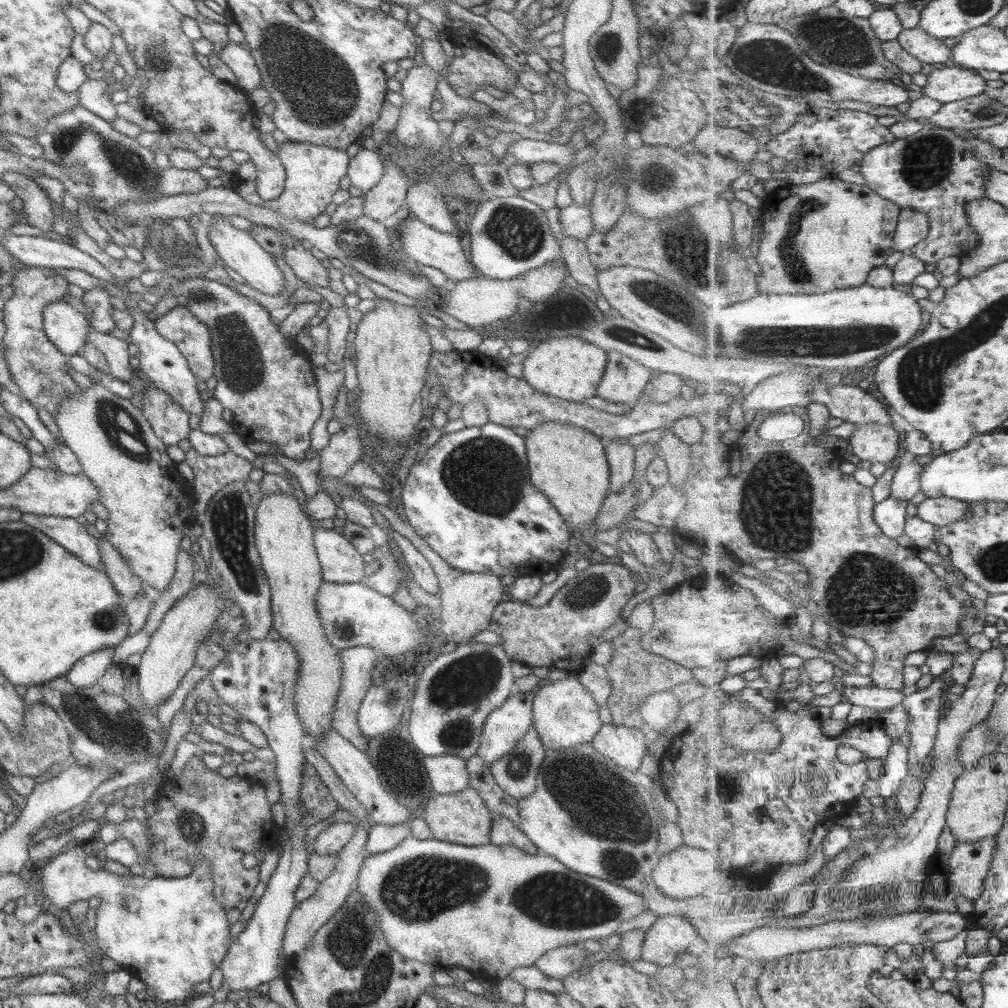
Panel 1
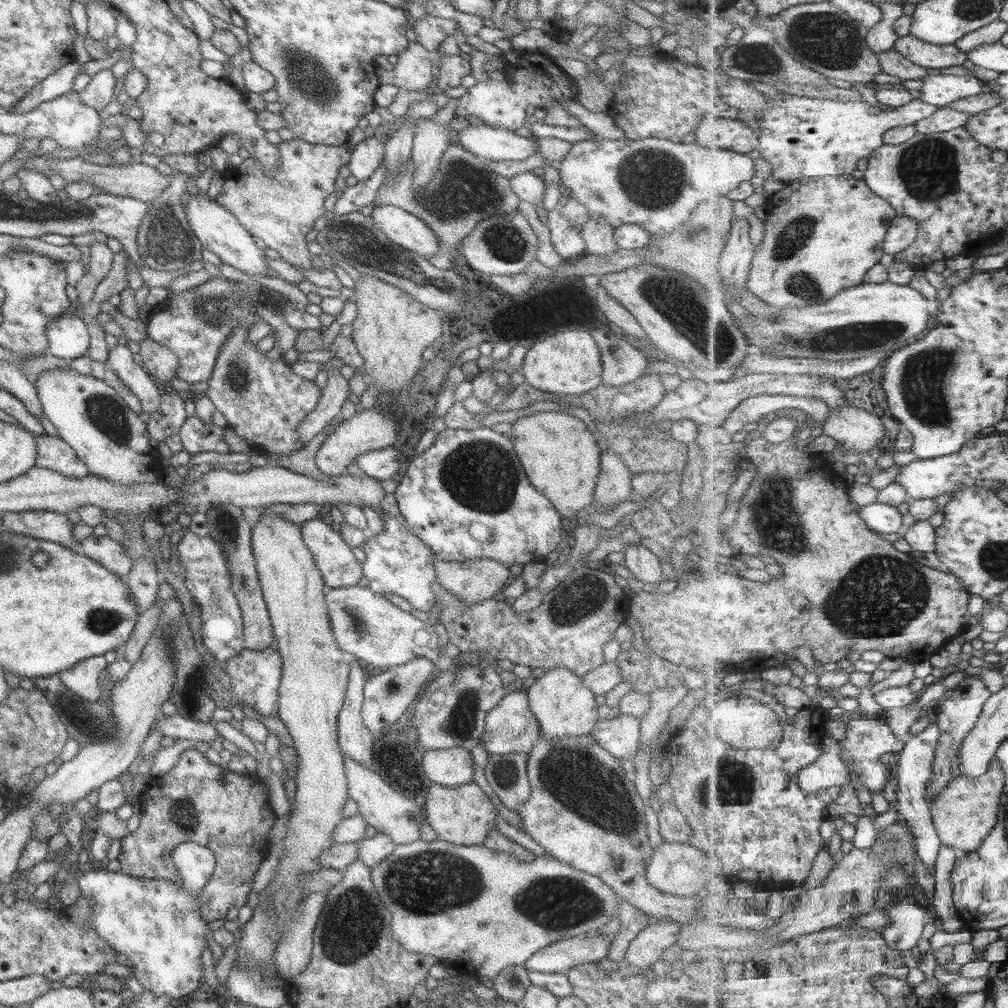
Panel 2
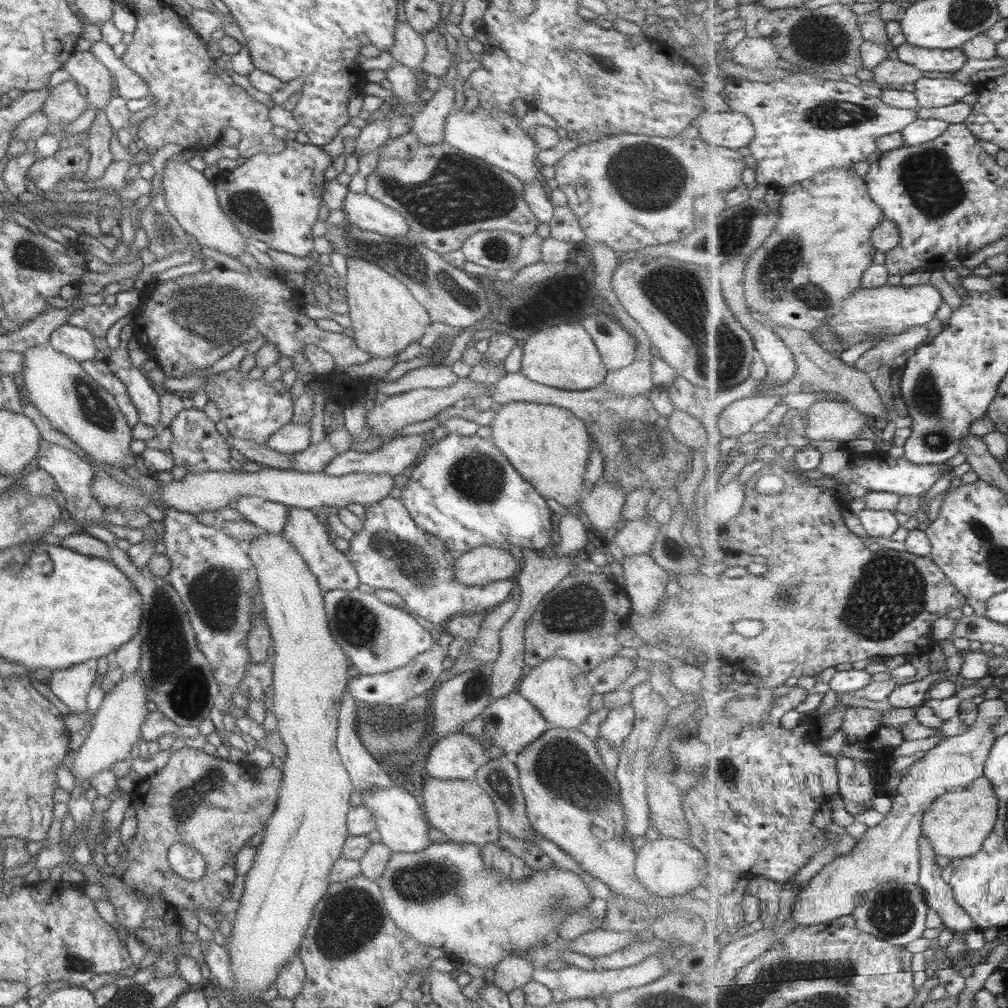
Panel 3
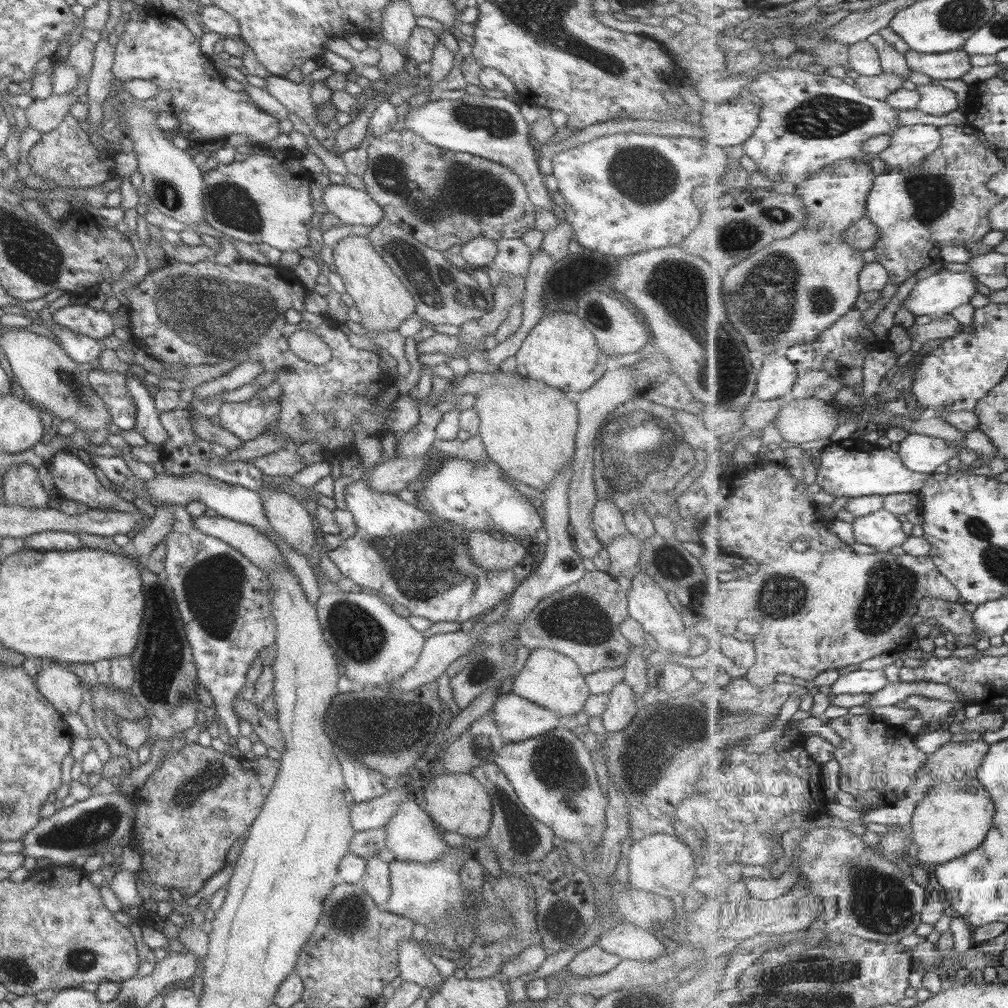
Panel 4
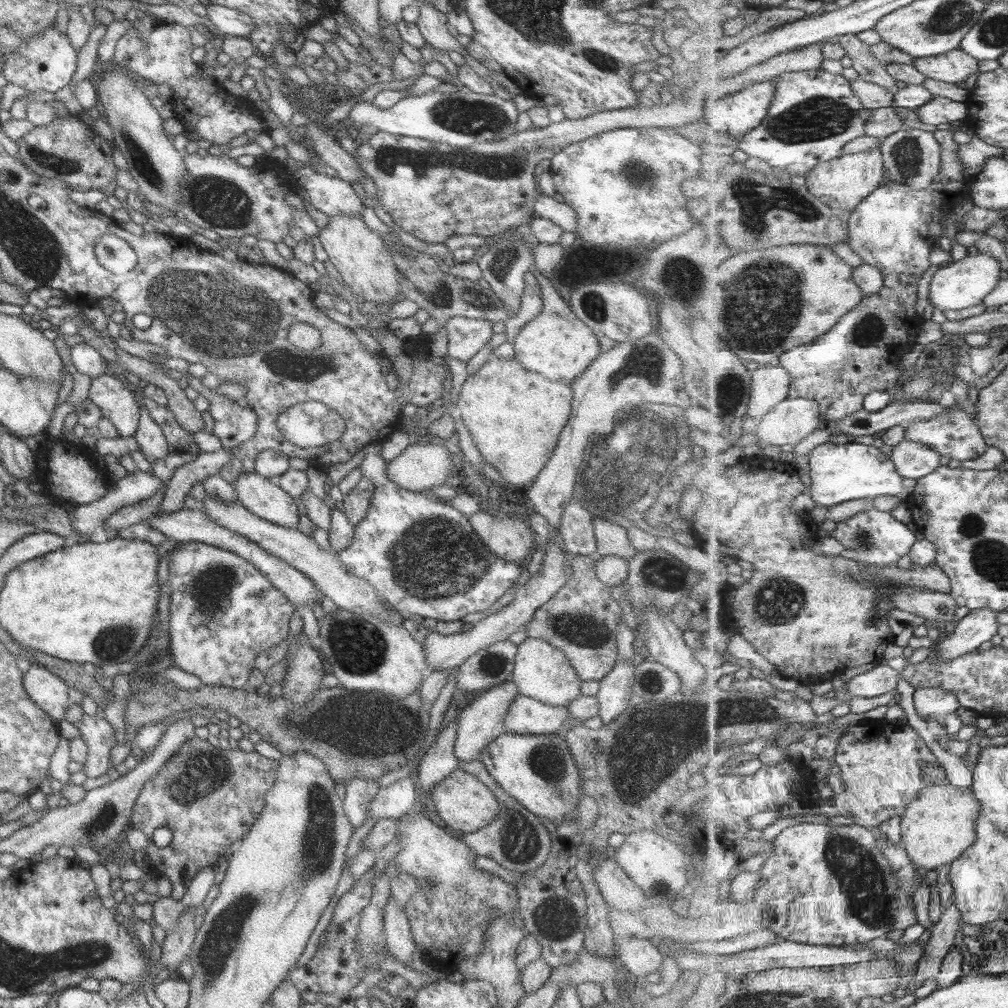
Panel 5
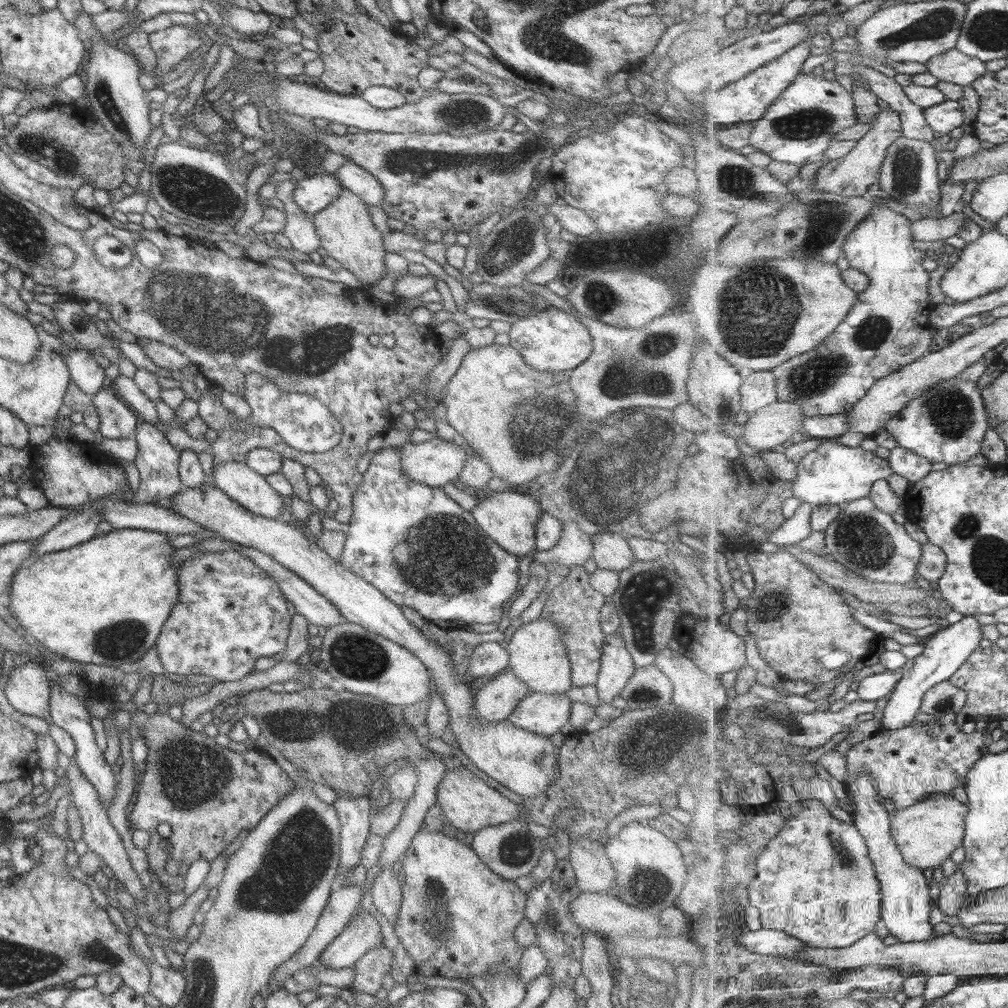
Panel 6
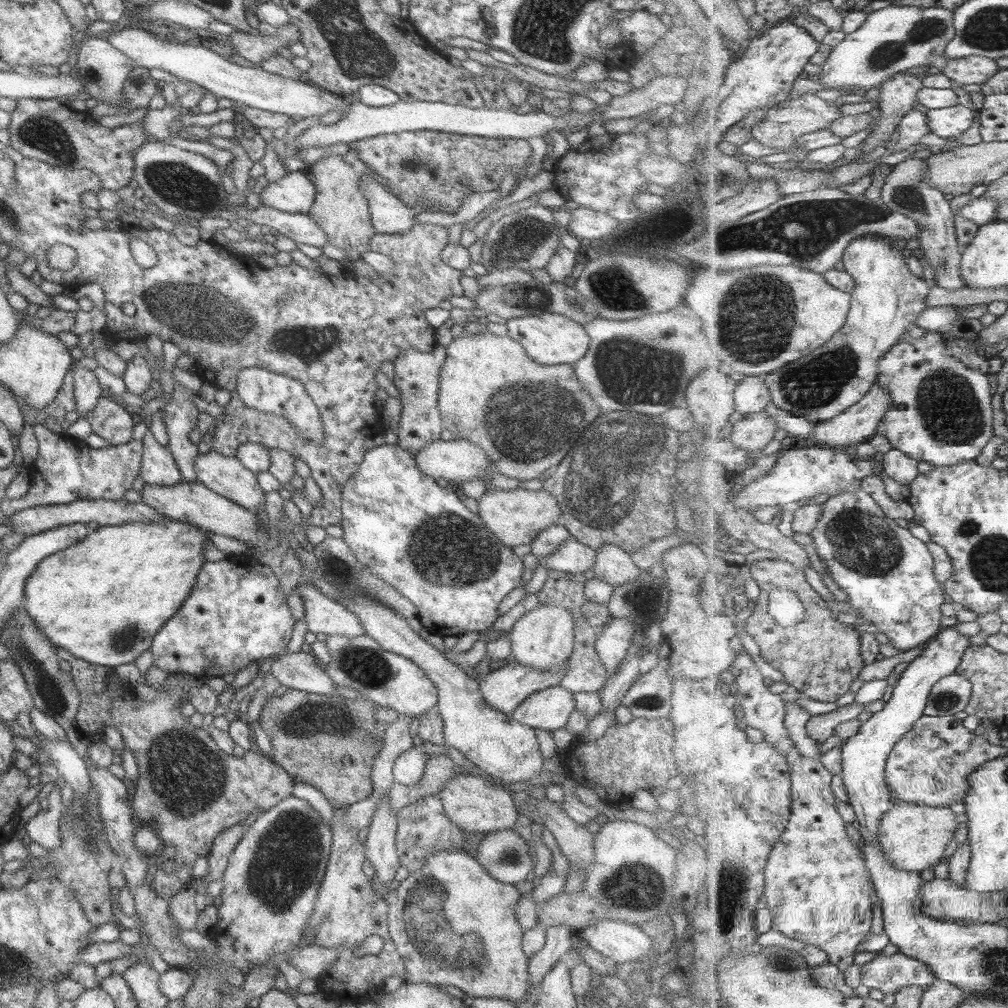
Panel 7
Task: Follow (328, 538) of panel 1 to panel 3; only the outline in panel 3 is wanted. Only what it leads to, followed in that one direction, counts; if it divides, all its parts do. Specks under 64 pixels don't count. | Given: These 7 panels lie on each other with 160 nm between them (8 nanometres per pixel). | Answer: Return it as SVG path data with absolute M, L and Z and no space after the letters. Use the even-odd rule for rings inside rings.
M287 507L288 517L281 530L281 534L293 545L295 552L305 561L307 568L317 579L318 587L323 591L350 591L357 588L358 576L353 565L345 554L339 552L335 545L329 540L321 517L317 517L300 508Z

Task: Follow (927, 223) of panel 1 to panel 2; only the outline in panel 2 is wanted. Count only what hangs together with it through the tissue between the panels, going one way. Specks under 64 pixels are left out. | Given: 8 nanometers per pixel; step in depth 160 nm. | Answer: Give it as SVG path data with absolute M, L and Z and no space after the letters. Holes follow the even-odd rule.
M898 215L889 227L884 242L884 251L894 256L904 252L915 244L918 234L920 234L920 224L917 219Z

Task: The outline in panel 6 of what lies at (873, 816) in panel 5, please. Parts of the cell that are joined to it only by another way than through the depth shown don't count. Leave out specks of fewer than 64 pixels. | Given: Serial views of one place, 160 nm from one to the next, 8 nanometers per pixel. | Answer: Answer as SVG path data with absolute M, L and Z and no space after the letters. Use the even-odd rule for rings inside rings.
M941 717L940 721L934 719L927 723L913 721L907 728L899 730L885 730L877 732L851 750L847 750L847 771L849 778L843 784L847 797L854 810L855 800L850 796L853 781L861 773L869 773L871 779L877 783L881 799L886 805L893 803L897 809L910 808L921 803L933 794L951 794L953 789L967 784L969 772L977 762L989 754L985 738L987 732L973 732L966 734L955 724L951 717Z

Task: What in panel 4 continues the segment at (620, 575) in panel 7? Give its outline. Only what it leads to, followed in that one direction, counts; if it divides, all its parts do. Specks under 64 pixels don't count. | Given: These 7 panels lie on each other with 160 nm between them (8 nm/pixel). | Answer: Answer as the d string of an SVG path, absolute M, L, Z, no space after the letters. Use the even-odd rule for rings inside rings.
M608 498L596 499L590 512L590 523L594 536L602 547L626 532L622 512Z

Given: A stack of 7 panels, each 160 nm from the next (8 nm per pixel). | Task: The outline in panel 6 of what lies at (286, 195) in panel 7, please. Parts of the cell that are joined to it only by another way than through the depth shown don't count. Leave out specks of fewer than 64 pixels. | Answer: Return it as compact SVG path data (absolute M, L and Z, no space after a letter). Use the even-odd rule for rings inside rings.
M320 171L311 177L298 180L292 191L294 203L304 213L313 215L329 206L342 188L333 175Z

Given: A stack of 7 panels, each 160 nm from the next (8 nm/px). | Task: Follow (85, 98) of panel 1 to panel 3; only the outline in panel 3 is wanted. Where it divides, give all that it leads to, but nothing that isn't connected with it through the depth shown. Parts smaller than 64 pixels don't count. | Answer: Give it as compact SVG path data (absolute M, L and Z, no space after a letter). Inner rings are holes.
M74 51L61 64L59 70L67 72L75 84L85 87L85 97L89 107L96 108L96 110L105 108L112 97L111 75L89 51Z

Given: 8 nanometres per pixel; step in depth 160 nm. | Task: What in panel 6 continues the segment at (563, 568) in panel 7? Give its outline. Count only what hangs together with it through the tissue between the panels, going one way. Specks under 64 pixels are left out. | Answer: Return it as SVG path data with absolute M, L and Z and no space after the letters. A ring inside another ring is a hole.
M562 522L558 542L551 549L534 551L530 557L536 563L555 562L556 566L582 565L585 560L590 558L592 551L592 539L579 530L576 522Z

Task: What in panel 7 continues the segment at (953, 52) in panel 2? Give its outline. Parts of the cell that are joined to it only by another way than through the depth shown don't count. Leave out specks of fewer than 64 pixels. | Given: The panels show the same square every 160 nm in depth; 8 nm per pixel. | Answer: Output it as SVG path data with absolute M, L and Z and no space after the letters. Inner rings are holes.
M983 56L953 58L953 60L943 61L940 65L942 72L959 86L962 84L982 85L1001 69L993 58Z

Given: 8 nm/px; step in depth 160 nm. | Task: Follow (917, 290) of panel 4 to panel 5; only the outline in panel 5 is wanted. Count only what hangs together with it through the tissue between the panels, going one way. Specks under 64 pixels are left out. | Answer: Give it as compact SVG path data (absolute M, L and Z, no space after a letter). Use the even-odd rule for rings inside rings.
M975 250L967 253L964 259L953 262L945 268L934 272L930 282L928 300L933 307L943 310L963 310L971 306L984 304L985 298L997 288L1001 282L1001 263L993 254Z

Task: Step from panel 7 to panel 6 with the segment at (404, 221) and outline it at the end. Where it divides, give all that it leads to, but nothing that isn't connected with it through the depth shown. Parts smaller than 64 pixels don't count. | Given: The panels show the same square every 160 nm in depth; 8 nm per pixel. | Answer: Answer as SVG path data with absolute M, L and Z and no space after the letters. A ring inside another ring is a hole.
M344 161L334 172L338 184L358 196L364 204L382 208L383 191L380 182L356 164Z

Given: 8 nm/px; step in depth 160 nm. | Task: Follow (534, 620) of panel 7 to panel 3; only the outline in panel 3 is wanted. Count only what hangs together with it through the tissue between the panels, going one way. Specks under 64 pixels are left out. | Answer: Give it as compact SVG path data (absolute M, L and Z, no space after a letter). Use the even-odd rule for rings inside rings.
M552 656L531 668L529 673L520 679L517 693L537 709L549 727L570 730L577 729L577 726L588 718L588 714L591 713L589 698L594 692L578 666L563 658Z

